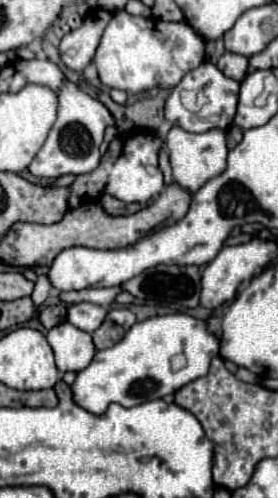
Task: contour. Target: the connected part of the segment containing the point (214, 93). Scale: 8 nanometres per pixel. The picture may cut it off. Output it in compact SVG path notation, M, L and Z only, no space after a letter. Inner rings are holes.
M205 61L199 69L189 71L185 81L181 81L177 87L173 87L173 91L165 103L165 119L191 133L203 133L203 131L209 131L215 127L227 129L235 117L237 99L239 99L239 83L235 79L223 75L213 63ZM185 93L197 95L197 103L187 105L187 101L181 101L181 95L185 95Z

